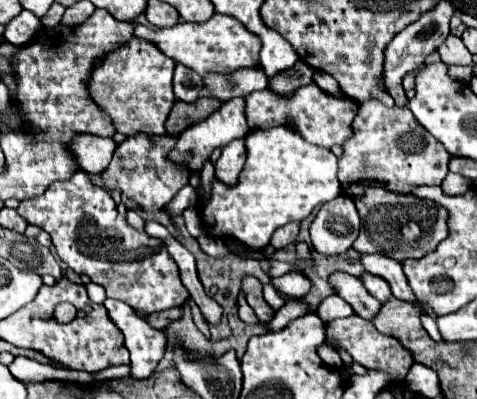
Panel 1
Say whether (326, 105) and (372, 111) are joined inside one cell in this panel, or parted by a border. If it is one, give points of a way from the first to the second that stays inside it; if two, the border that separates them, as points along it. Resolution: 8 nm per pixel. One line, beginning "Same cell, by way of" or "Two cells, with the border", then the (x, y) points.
Two cells, with the border (342, 147), (344, 145), (344, 142), (347, 142), (348, 138), (352, 137), (352, 120), (356, 117), (356, 112), (358, 112), (359, 110), (359, 103)

